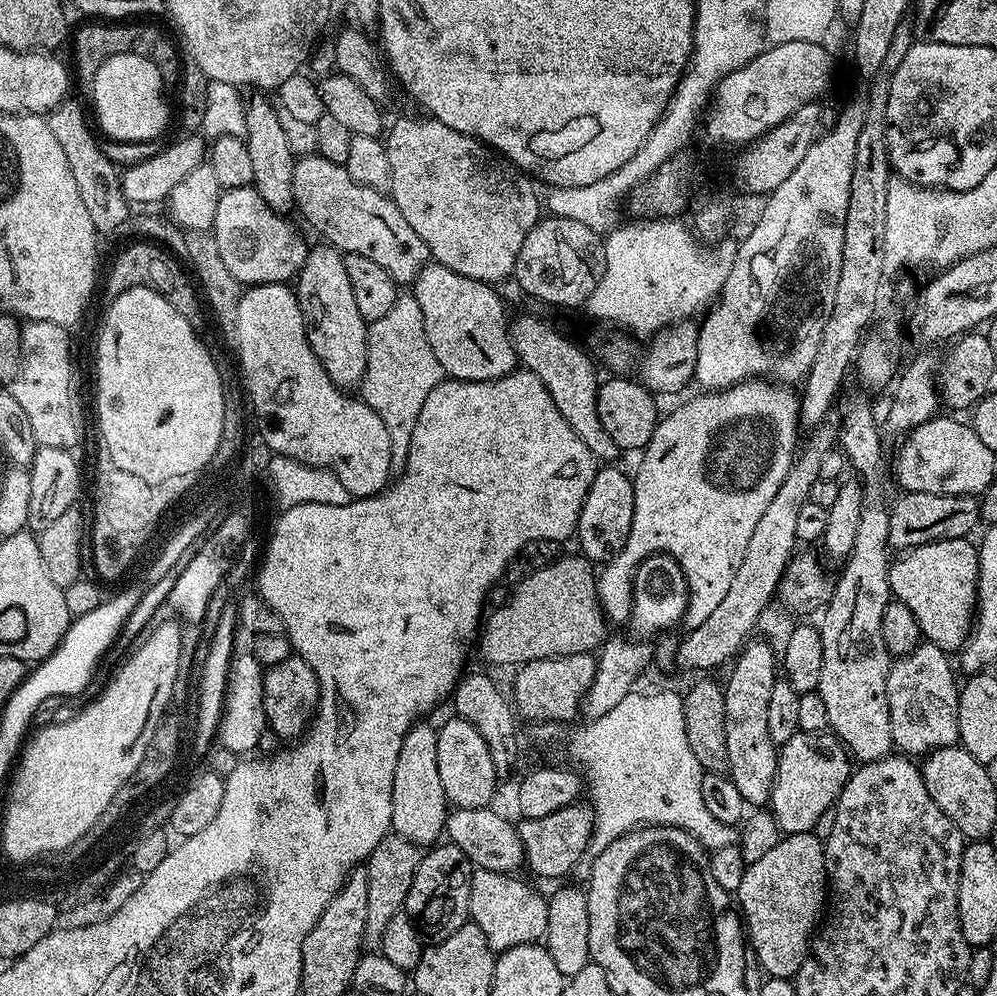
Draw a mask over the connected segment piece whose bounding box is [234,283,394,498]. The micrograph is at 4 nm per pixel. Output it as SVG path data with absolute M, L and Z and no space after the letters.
M287 283L253 284L241 291L234 343L235 355L244 365L246 386L252 388L256 408L260 408L260 420L264 432L268 432L272 448L288 452L288 456L300 456L300 460L312 460L314 467L321 464L330 466L352 498L378 496L387 489L394 472L390 434L386 434L382 418L378 418L363 399L355 395L352 397L332 381L330 374L326 374L322 362L318 362L314 350L310 350L300 303Z

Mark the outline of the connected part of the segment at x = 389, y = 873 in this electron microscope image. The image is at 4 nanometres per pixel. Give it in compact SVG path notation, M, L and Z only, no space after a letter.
M389 834L374 846L368 855L366 867L366 926L364 927L364 948L368 950L379 949L382 942L382 930L390 923L394 914L402 911L406 902L406 890L410 890L410 881L414 879L414 870L418 870L418 862L422 855L419 844L411 844L406 838Z

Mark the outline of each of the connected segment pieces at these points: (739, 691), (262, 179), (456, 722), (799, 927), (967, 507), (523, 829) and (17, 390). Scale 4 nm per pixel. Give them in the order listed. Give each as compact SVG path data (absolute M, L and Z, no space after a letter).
M760 640L752 643L740 650L731 665L728 681L722 684L726 702L726 750L730 750L727 775L732 777L734 786L738 786L738 794L742 794L745 805L764 806L772 799L776 777L778 745L770 738L766 718L770 690L774 690L778 678L778 656L769 643Z
M256 96L253 100L247 101L244 113L246 114L246 130L244 131L244 141L246 150L250 150L250 159L254 178L251 187L262 194L262 200L268 206L276 209L281 214L288 214L293 211L294 205L294 166L297 157L290 150L290 142L286 139L286 130L282 130L280 112L268 100Z
M453 715L444 725L436 728L438 738L438 774L442 778L442 790L452 808L487 808L496 796L498 777L494 770L494 758L486 747L486 738L470 726L461 716Z
M813 831L785 835L778 842L778 846L774 846L774 850L769 850L764 857L758 858L758 862L745 867L742 886L738 886L734 896L742 913L742 923L746 929L750 951L768 976L792 980L804 959L808 957L812 937L826 908L827 882L824 841L819 840Z
M904 492L888 512L890 532L889 549L907 550L935 540L962 540L968 531L981 523L980 504L975 496L943 496L929 492Z
M588 802L567 804L562 806L562 810L554 810L554 814L546 814L546 818L521 819L518 831L522 838L527 867L532 867L538 875L545 876L548 880L566 875L583 858L595 828L597 831L598 817Z
M30 320L20 333L20 372L12 379L10 391L18 406L26 410L39 447L75 449L85 435L84 416L76 409L72 389L72 340L63 324Z

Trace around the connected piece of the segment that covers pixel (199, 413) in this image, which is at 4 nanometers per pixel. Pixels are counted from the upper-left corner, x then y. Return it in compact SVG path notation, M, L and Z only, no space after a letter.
M131 288L115 297L111 303L100 324L100 337L96 340L96 420L100 423L99 439L107 442L110 458L115 458L118 466L134 470L139 476L158 478L168 472L178 474L188 472L188 468L200 468L200 464L208 460L208 452L216 448L216 436L220 436L220 427L223 426L224 386L216 369L213 353L208 352L207 346L196 337L197 329L194 325L182 318L182 314L178 314L178 310L174 310L174 306L170 306L170 302L166 302L166 298L162 298L162 294L154 290Z

